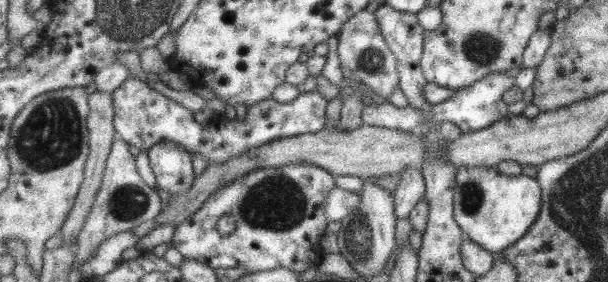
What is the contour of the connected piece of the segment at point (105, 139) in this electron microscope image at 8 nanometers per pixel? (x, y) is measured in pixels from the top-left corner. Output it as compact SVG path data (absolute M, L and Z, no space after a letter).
M95 90L93 93L88 94L88 113L86 116L88 155L83 165L83 180L81 180L72 207L69 209L65 220L58 230L62 240L66 240L66 238L70 238L70 236L74 236L74 234L76 235L81 230L93 206L95 195L101 183L101 177L103 177L103 168L105 168L106 158L108 157L110 146L112 145L112 138L116 136L114 126L112 125L113 109L111 101L112 98L109 92L97 92Z

